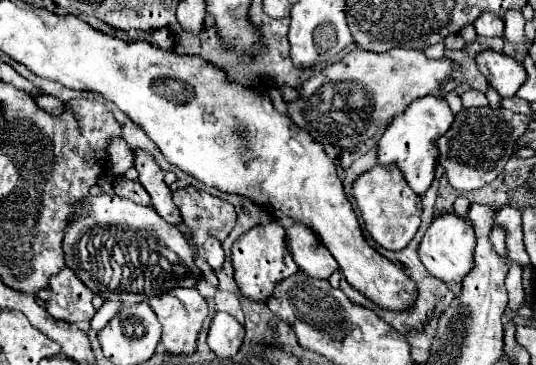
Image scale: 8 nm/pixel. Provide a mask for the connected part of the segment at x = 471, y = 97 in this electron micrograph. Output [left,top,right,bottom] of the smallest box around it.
[462,89,488,107]

